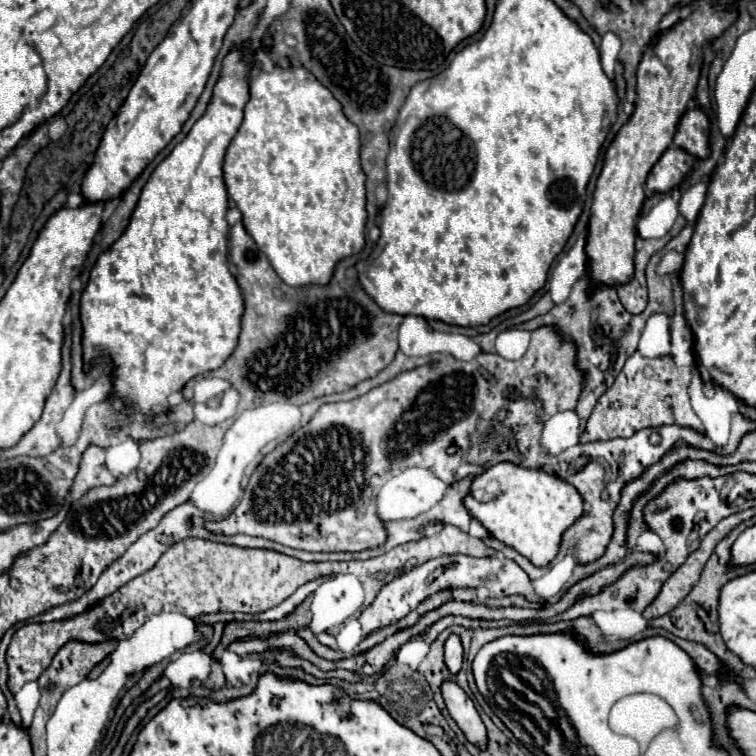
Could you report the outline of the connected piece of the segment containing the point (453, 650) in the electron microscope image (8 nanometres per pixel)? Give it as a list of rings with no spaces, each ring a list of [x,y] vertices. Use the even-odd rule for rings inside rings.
[[[451,634],[445,642],[445,664],[451,672],[459,672],[461,670],[461,662],[463,662],[463,646],[461,646],[461,638],[457,634]]]

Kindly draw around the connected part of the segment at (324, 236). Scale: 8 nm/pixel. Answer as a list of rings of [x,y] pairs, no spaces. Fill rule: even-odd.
[[[275,66],[273,72],[261,72],[261,70],[251,72],[249,102],[245,106],[245,118],[227,148],[225,162],[223,162],[223,174],[225,174],[225,186],[229,192],[229,198],[237,204],[237,208],[243,214],[243,226],[245,226],[247,234],[255,240],[259,250],[269,258],[273,270],[285,284],[289,284],[289,286],[327,284],[333,274],[335,264],[345,256],[361,252],[361,248],[365,246],[363,232],[365,232],[367,210],[365,210],[365,174],[359,164],[359,128],[355,128],[355,124],[351,124],[351,120],[347,120],[347,116],[343,116],[343,106],[339,104],[339,100],[335,100],[335,96],[331,96],[331,92],[323,84],[319,84],[319,80],[315,80],[315,76],[311,72],[307,72],[307,68]]]

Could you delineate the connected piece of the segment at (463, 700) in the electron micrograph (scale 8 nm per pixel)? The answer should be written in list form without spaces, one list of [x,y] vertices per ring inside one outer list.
[[[443,680],[441,694],[445,700],[445,706],[451,714],[451,718],[457,722],[457,726],[463,730],[469,742],[477,744],[479,748],[485,748],[487,732],[479,718],[479,712],[475,710],[473,700],[463,692],[463,688],[453,680]]]

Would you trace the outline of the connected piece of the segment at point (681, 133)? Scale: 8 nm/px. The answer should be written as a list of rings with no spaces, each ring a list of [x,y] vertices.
[[[693,106],[679,118],[673,144],[697,158],[707,158],[709,156],[707,140],[709,140],[709,118],[701,108]]]

